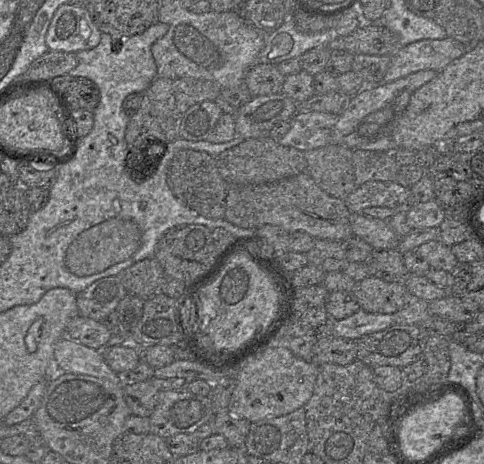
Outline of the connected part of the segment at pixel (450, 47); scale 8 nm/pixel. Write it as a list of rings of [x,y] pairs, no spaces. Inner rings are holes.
[[[449,37],[421,39],[403,45],[391,55],[391,63],[383,82],[391,82],[425,69],[441,71],[468,48]]]

